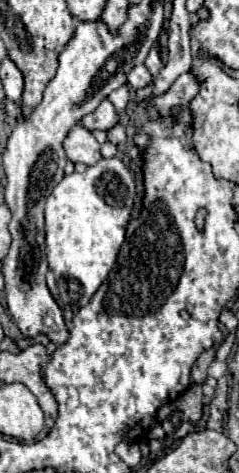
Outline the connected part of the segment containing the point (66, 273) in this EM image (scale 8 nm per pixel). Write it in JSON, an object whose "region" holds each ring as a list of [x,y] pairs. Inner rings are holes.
{"region":[[[119,157],[101,159],[99,163],[87,167],[83,173],[75,171],[71,175],[65,175],[63,181],[49,195],[45,205],[45,233],[47,233],[47,261],[49,261],[47,287],[63,311],[71,309],[73,313],[77,313],[81,307],[85,307],[93,297],[93,293],[99,289],[99,285],[105,281],[109,271],[113,269],[121,243],[125,241],[125,227],[129,223],[133,197],[135,197],[133,175]]]}

